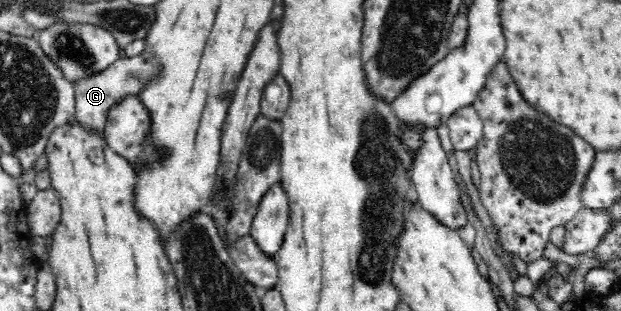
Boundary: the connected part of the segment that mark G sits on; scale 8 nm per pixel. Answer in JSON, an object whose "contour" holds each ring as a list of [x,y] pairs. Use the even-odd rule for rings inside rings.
{"contour":[[[147,47],[138,56],[119,56],[112,64],[101,71],[74,79],[75,116],[87,127],[104,129],[110,112],[128,96],[139,97],[149,87],[148,84],[164,71],[160,57]]]}

